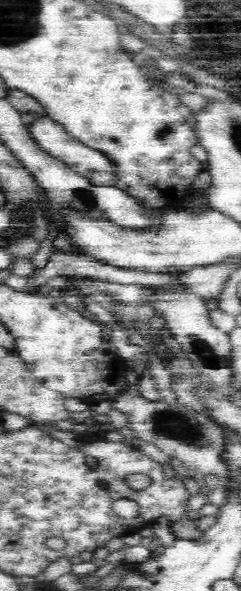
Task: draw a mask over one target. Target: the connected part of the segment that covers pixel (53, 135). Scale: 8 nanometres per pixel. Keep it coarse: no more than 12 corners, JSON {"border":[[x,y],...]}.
{"border":[[34,115],[30,136],[93,185],[112,184],[113,166],[59,120]]}

